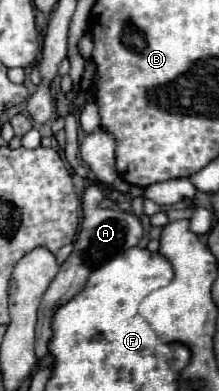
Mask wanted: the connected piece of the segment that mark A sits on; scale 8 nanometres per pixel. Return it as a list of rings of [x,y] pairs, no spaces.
[[[86,188],[84,196],[82,196],[84,222],[82,222],[78,240],[74,244],[74,250],[72,250],[70,258],[60,266],[60,272],[56,274],[52,284],[48,286],[48,290],[42,298],[42,304],[38,308],[38,322],[36,322],[36,356],[38,358],[48,354],[48,340],[52,336],[50,318],[52,318],[52,312],[56,310],[56,306],[60,306],[60,304],[68,302],[72,296],[76,296],[84,288],[88,276],[98,266],[112,260],[120,252],[138,246],[142,236],[144,236],[144,230],[140,230],[142,222],[136,214],[122,214],[122,212],[116,212],[116,210],[110,210],[110,208],[100,208],[100,202],[102,202],[104,196],[106,196],[106,192],[102,188]]]

